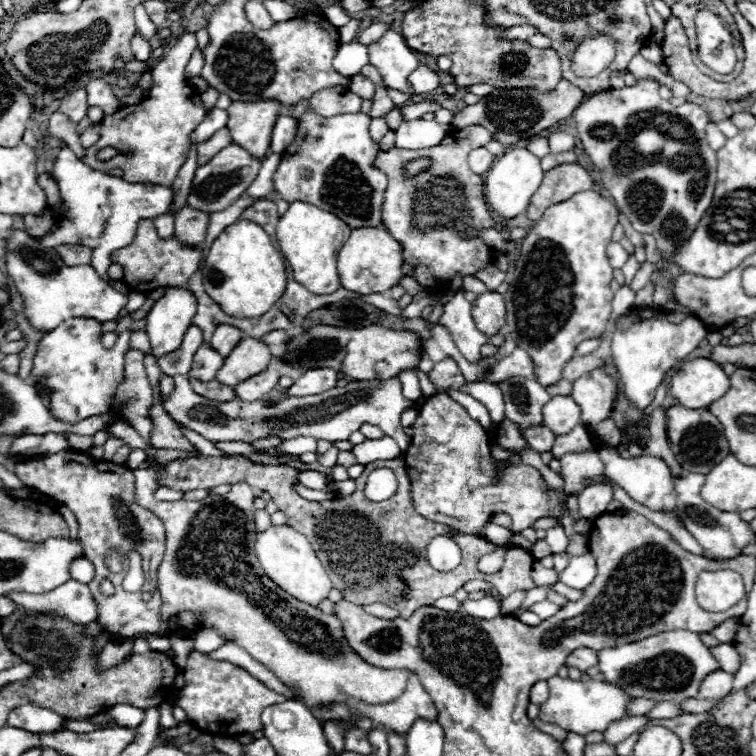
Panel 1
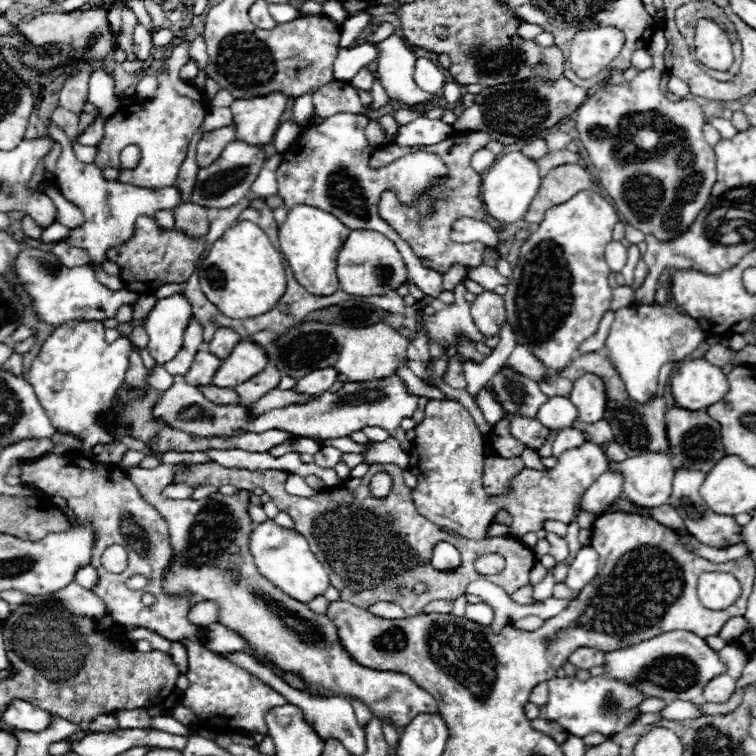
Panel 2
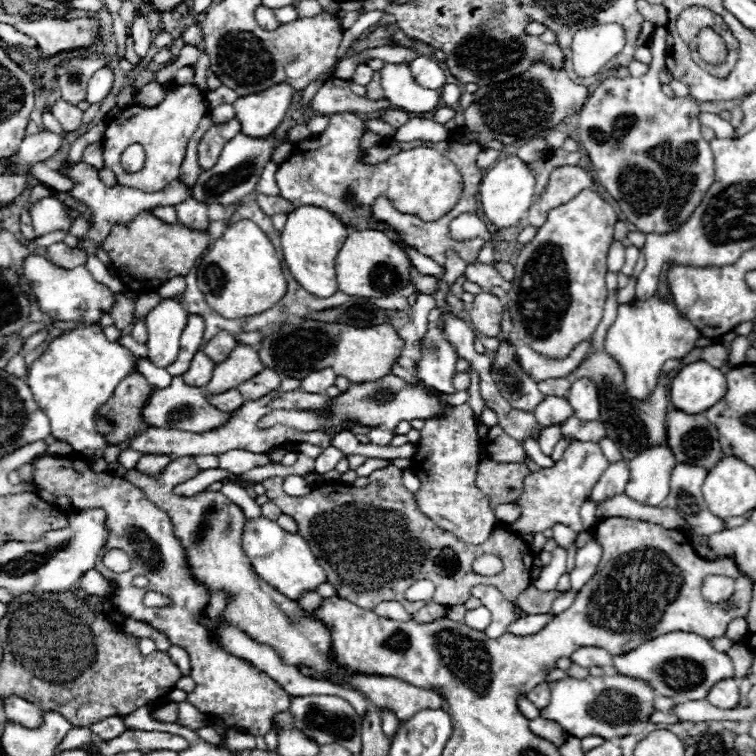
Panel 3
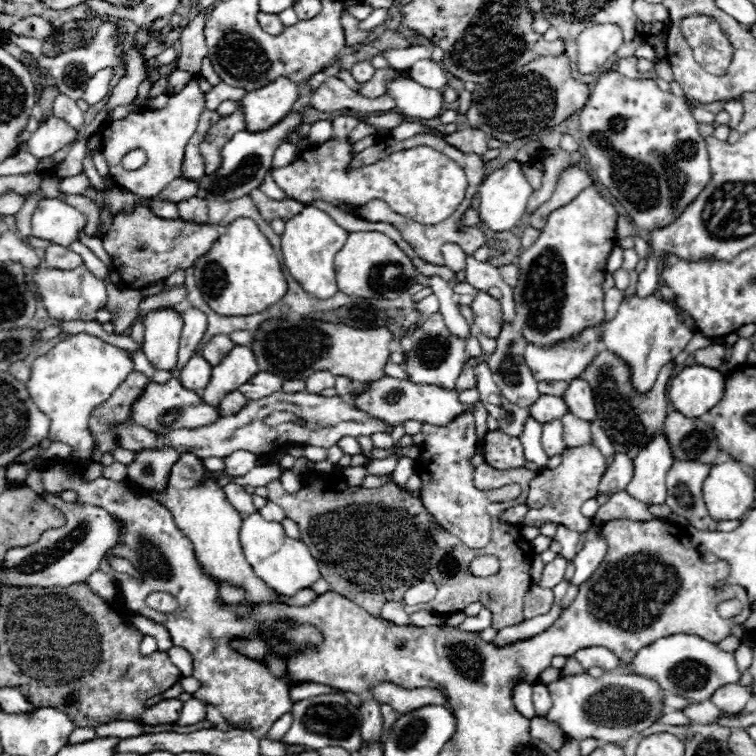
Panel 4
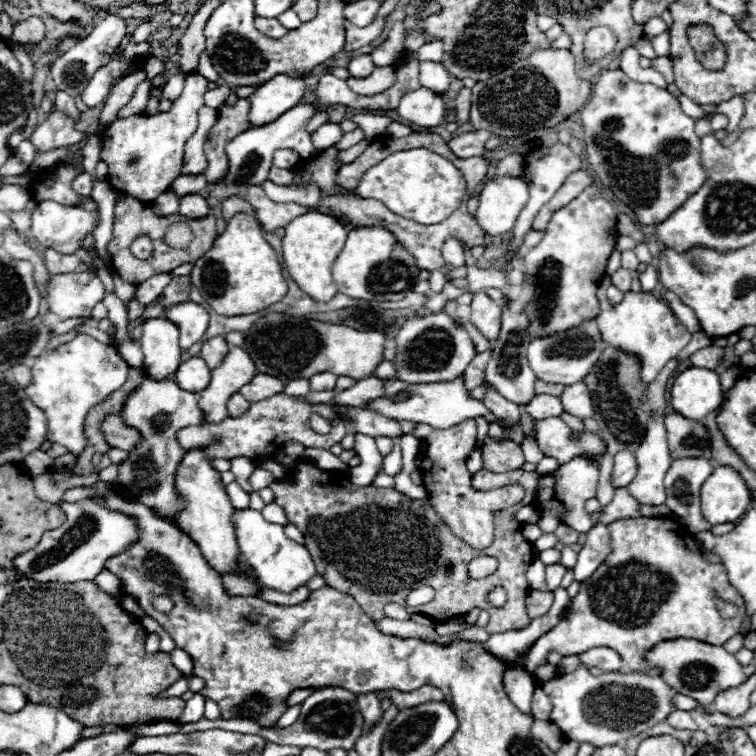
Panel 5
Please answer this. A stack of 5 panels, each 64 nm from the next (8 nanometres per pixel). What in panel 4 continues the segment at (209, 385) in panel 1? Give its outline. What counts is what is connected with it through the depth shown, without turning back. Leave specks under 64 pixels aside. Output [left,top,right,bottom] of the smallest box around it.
[220,390,248,414]

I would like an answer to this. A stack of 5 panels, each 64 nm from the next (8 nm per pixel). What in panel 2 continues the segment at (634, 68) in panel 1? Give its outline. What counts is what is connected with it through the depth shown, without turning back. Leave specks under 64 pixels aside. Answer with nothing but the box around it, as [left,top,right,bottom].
[632,48,652,70]

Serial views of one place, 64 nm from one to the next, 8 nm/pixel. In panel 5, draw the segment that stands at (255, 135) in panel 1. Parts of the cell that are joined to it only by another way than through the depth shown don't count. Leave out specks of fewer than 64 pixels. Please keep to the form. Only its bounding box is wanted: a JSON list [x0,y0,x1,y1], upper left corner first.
[250,74,306,126]

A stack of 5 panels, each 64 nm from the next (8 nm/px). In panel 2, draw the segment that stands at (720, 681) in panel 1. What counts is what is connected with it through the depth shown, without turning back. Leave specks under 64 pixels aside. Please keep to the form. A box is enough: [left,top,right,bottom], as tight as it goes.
[704,674,736,704]

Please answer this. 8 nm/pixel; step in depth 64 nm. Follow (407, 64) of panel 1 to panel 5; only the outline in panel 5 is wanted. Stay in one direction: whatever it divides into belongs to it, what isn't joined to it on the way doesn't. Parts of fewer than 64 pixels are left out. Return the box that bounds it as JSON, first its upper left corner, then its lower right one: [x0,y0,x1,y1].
[396,88,444,128]

